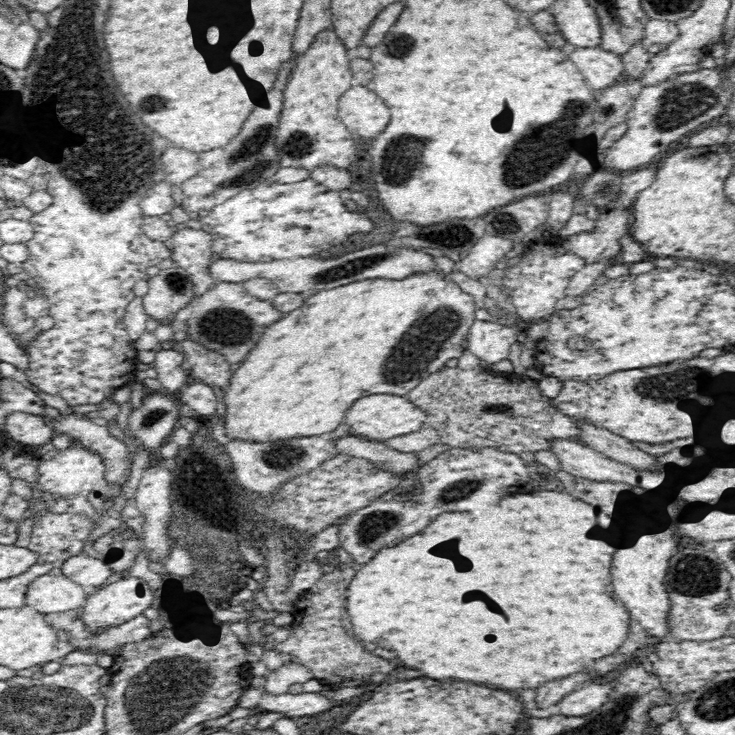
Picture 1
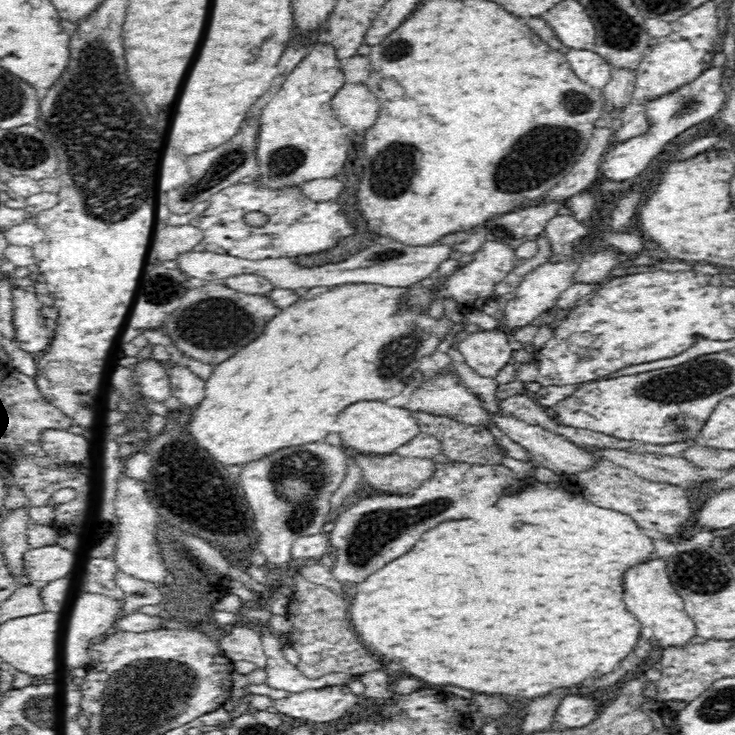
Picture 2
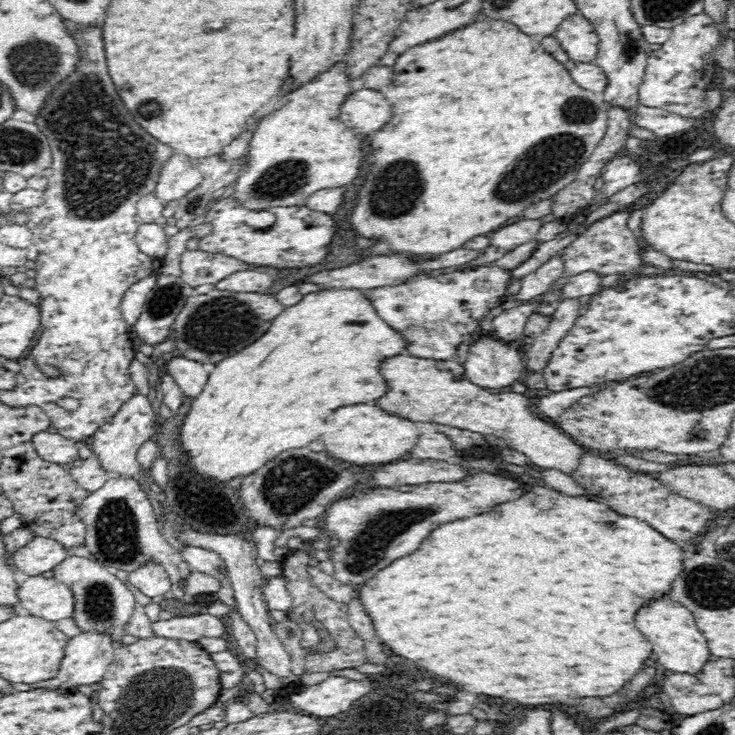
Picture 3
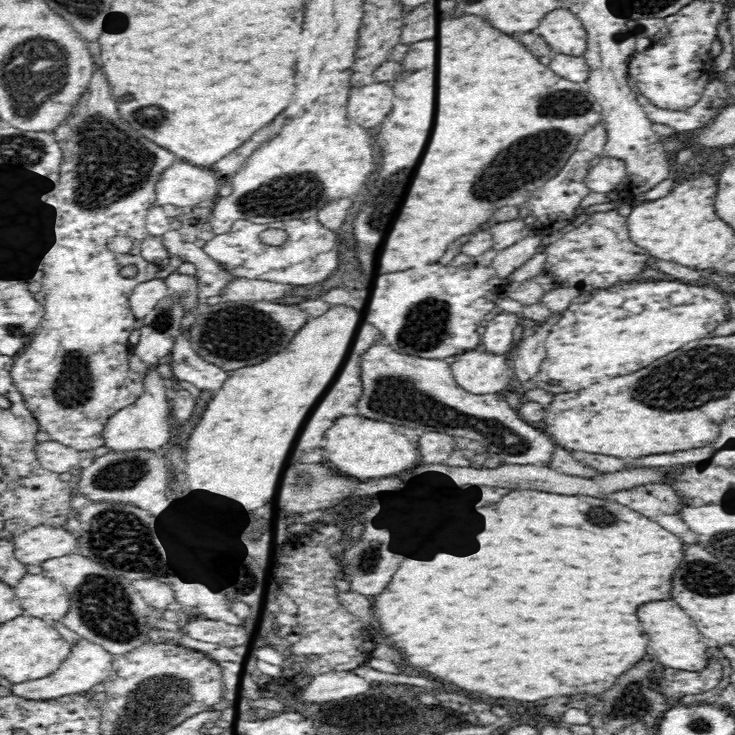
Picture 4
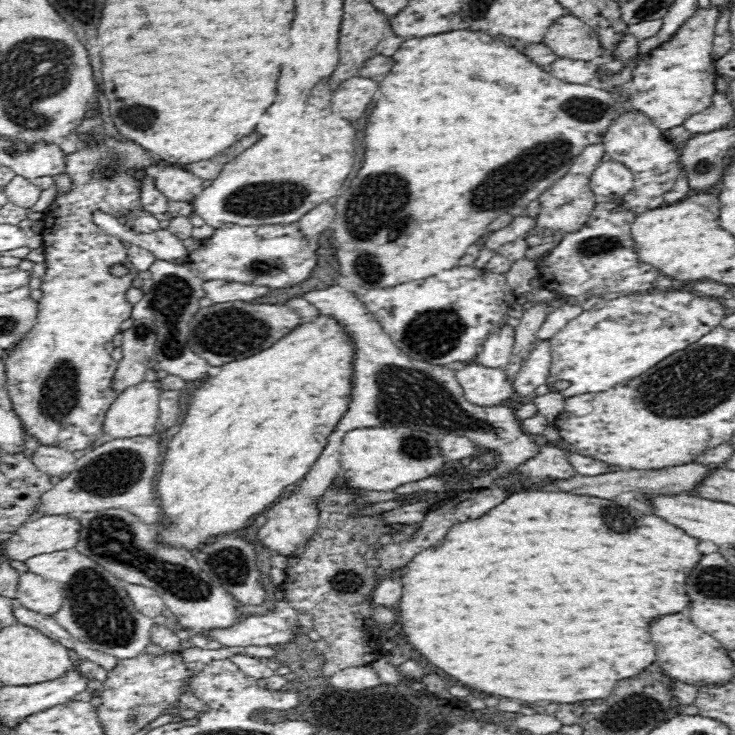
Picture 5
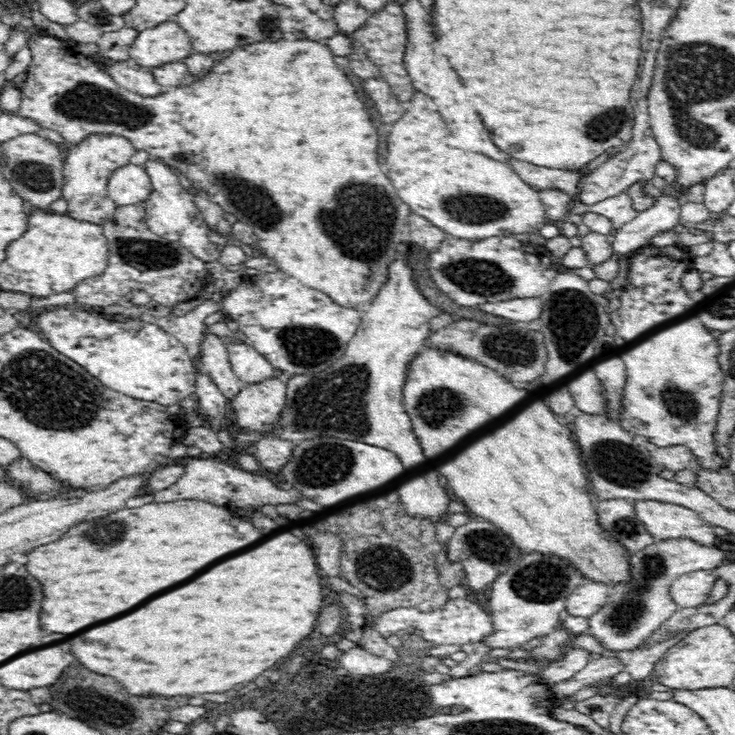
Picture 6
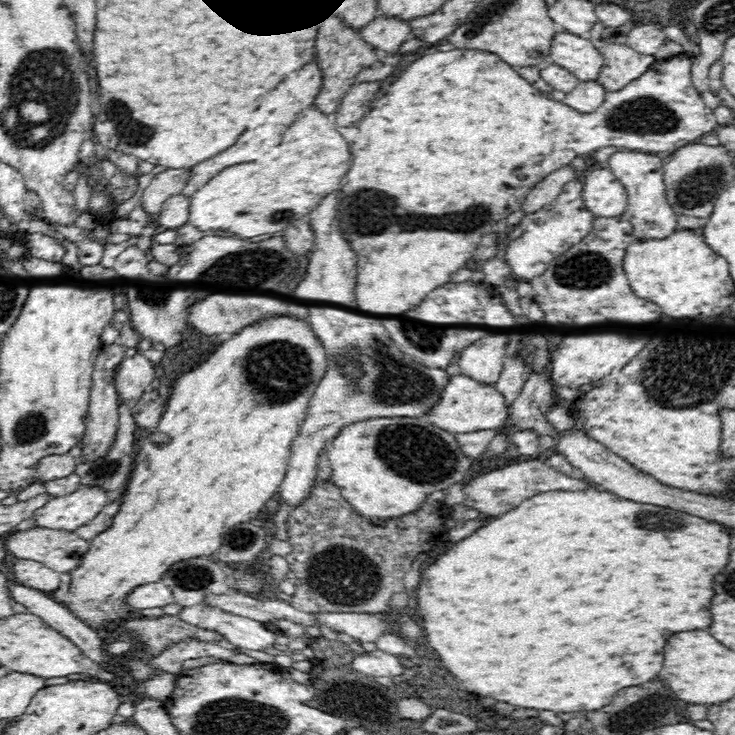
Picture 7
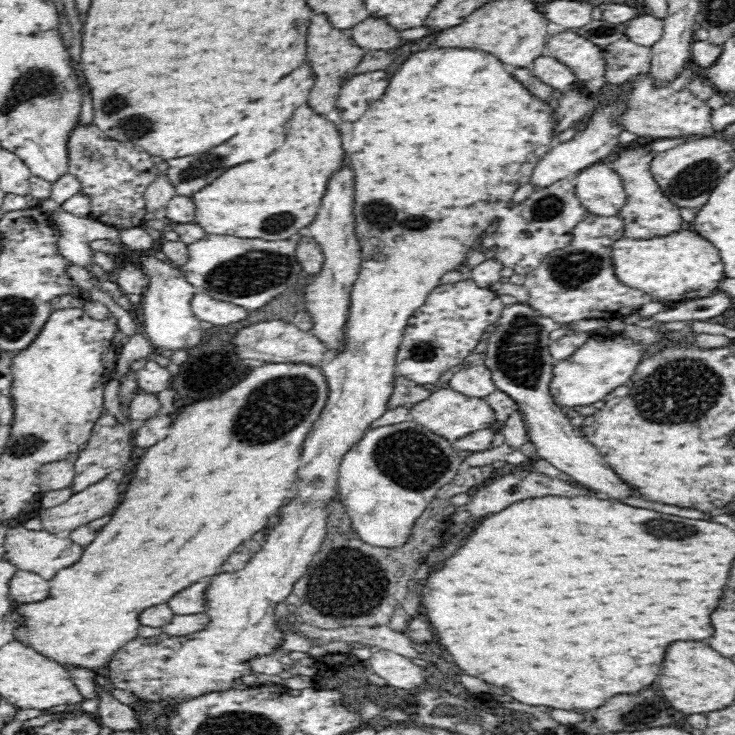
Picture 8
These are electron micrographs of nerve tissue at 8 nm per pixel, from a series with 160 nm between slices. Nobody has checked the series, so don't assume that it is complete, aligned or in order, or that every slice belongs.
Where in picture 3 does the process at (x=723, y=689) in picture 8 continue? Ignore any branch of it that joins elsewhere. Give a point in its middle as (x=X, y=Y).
(x=678, y=646)

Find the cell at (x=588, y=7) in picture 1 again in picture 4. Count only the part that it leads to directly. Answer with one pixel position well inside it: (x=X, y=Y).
(x=563, y=30)

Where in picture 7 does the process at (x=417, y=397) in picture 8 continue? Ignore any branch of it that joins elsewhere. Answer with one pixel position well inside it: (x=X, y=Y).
(x=350, y=330)

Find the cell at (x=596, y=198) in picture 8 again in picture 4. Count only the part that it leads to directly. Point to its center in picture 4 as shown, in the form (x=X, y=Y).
(x=610, y=174)

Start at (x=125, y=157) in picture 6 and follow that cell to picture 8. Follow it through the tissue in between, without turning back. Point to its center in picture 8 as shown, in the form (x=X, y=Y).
(x=648, y=213)

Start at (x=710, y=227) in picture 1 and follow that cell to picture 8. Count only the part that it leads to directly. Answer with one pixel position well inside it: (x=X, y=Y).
(x=682, y=267)

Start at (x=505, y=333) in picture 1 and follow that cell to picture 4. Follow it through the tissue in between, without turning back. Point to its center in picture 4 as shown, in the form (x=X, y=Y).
(x=479, y=372)

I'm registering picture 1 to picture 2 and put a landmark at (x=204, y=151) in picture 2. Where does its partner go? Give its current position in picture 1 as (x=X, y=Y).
(x=214, y=151)

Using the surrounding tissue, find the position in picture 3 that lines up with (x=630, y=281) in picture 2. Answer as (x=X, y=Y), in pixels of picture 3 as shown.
(x=631, y=282)

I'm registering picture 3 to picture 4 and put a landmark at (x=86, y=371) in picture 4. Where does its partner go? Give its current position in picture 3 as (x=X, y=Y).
(x=84, y=370)

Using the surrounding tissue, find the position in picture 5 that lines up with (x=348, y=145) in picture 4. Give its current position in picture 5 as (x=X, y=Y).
(x=335, y=141)

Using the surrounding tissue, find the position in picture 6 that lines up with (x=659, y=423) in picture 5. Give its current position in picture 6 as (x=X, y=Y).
(x=79, y=430)

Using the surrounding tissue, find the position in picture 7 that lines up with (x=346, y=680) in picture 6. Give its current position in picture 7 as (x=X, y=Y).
(x=385, y=686)

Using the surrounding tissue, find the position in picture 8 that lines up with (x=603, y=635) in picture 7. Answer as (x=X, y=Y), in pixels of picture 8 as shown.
(x=599, y=636)

